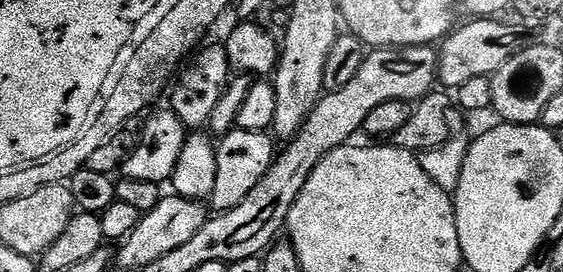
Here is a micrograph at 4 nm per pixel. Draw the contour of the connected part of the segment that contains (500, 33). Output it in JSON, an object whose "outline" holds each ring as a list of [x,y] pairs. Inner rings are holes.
{"outline":[[[476,17],[472,23],[461,22],[439,44],[438,54],[440,56],[440,69],[438,79],[445,88],[455,89],[466,85],[466,81],[474,77],[491,77],[495,75],[506,61],[517,55],[522,48],[522,41],[516,35],[508,35],[508,27],[496,17]],[[464,23],[464,24],[463,24]],[[448,86],[448,87],[447,87]]]}

